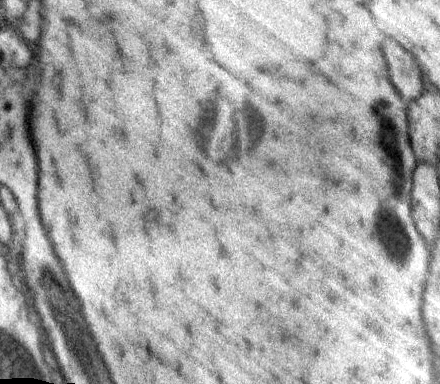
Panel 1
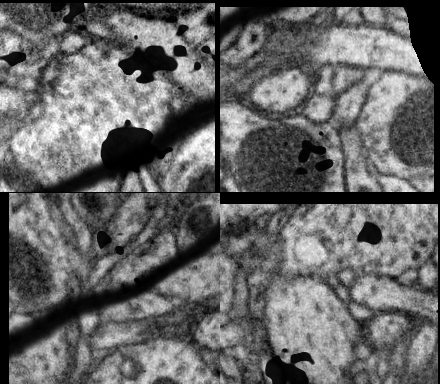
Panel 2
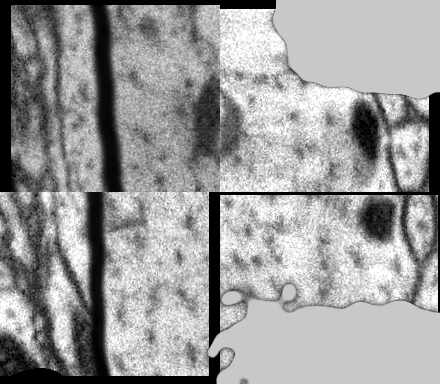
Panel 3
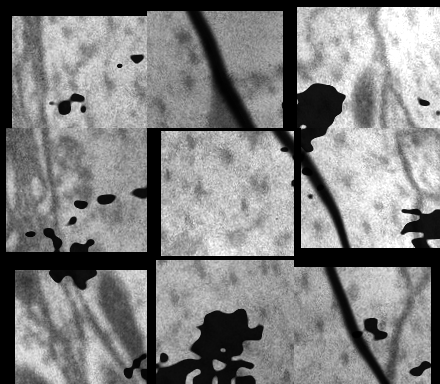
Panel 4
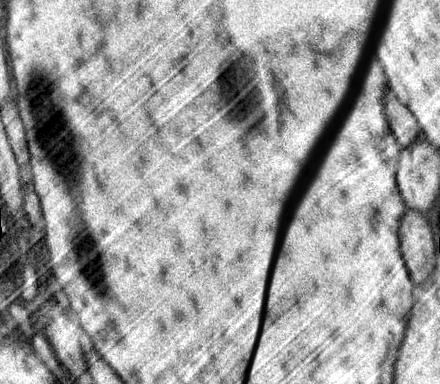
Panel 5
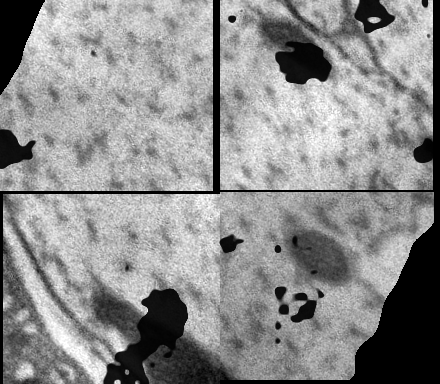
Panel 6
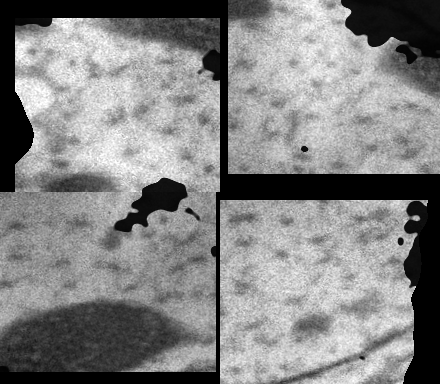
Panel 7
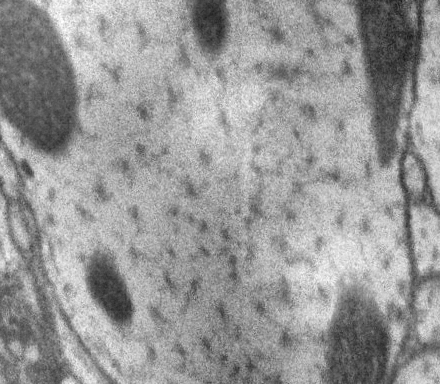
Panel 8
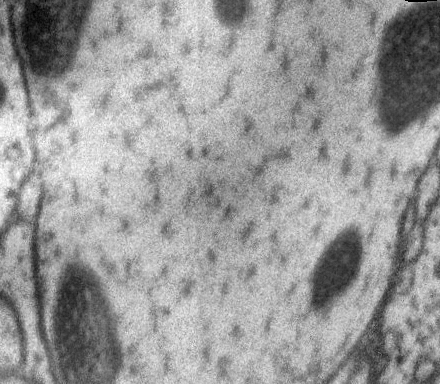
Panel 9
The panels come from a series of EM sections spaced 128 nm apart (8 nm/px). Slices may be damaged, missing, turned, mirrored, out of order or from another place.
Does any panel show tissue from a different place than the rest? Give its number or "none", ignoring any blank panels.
2

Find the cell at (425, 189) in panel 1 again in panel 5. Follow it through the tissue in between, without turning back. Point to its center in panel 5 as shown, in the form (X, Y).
(419, 239)

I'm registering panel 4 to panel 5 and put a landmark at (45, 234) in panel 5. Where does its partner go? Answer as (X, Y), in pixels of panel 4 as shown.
(51, 218)

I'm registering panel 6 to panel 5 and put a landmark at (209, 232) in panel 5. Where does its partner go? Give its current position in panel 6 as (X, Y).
(177, 199)

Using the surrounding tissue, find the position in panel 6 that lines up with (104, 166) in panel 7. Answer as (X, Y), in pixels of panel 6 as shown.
(340, 240)

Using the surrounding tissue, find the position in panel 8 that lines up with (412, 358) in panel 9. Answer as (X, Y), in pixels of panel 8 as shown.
(27, 358)

